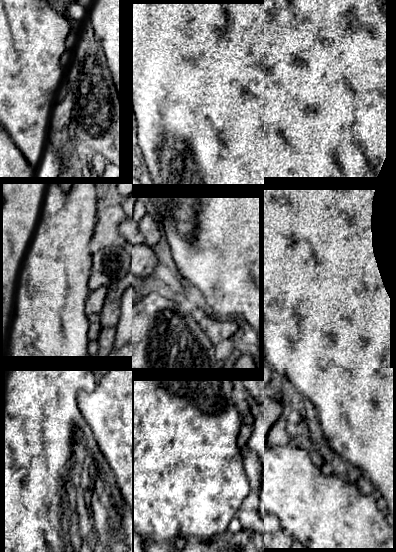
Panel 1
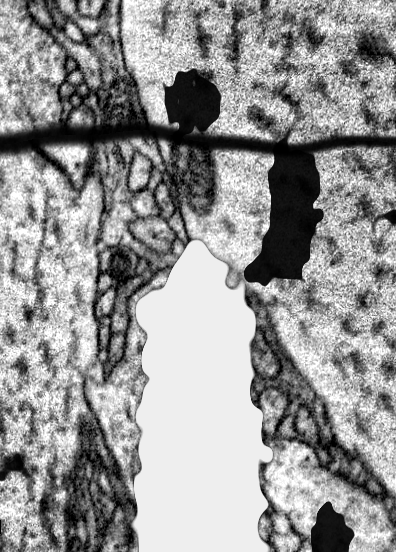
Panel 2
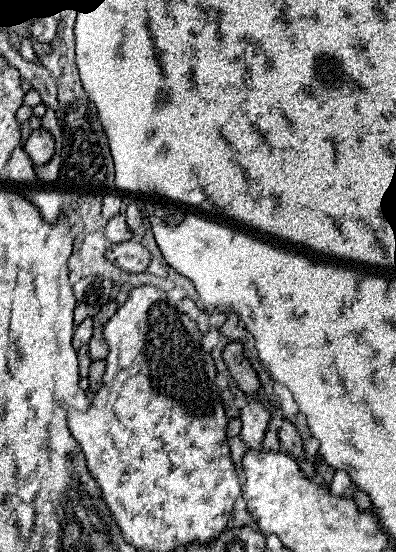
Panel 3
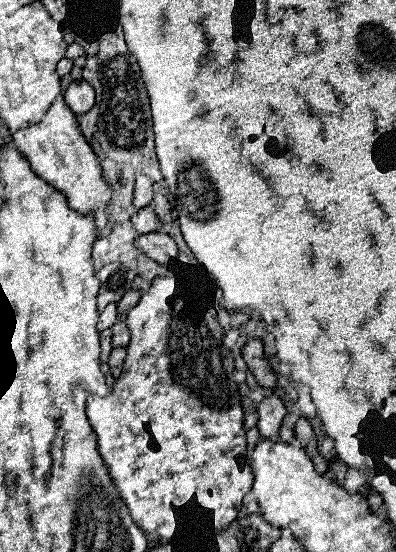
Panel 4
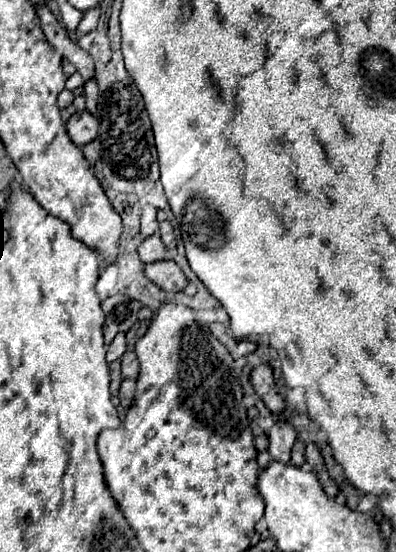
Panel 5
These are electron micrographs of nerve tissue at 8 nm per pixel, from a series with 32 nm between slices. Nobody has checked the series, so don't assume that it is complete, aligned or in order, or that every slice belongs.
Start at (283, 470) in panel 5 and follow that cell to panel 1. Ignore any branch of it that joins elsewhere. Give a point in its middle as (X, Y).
(334, 521)

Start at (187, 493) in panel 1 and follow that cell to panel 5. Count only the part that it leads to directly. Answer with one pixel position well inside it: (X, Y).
(183, 466)

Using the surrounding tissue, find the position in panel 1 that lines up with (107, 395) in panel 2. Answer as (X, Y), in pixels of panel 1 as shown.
(100, 404)

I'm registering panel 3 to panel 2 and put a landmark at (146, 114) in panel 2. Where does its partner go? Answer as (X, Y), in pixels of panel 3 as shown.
(106, 135)

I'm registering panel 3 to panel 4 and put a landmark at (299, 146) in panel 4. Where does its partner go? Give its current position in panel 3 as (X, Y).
(261, 184)

